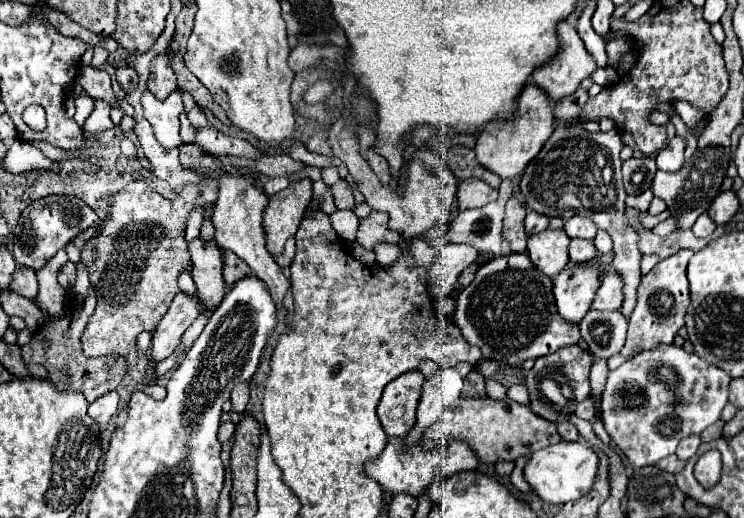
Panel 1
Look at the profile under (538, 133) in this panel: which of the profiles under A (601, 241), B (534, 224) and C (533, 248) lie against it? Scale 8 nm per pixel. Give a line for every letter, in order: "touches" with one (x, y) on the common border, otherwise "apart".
A: apart
B: apart
C: apart

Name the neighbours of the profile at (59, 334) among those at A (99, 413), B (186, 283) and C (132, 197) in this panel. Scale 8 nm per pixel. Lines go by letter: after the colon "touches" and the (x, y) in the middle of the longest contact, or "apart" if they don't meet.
A: touches (101, 396)
B: apart
C: touches (84, 329)

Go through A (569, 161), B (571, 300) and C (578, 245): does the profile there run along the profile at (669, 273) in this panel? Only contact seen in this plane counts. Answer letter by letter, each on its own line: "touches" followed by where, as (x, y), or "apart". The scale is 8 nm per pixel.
A: touches (636, 299)
B: apart
C: apart

